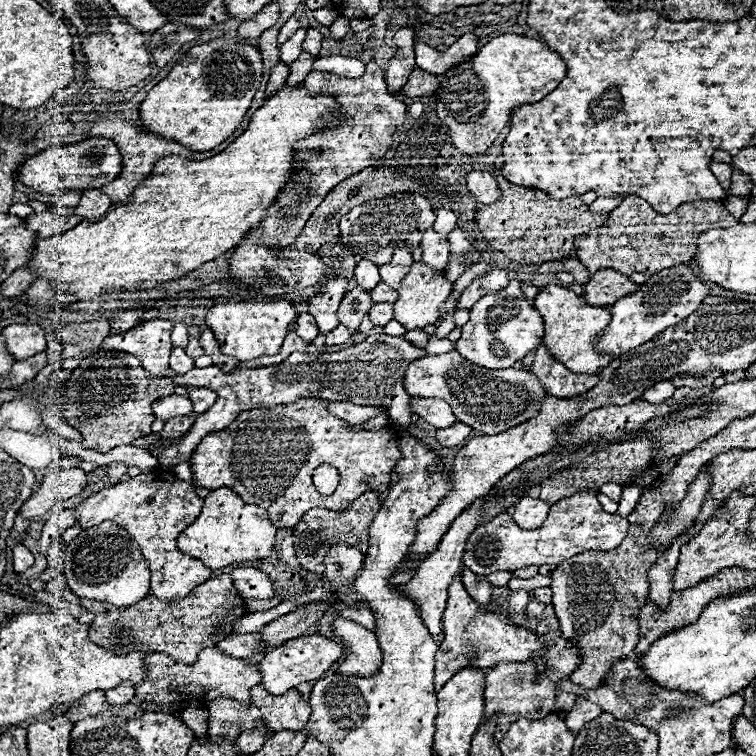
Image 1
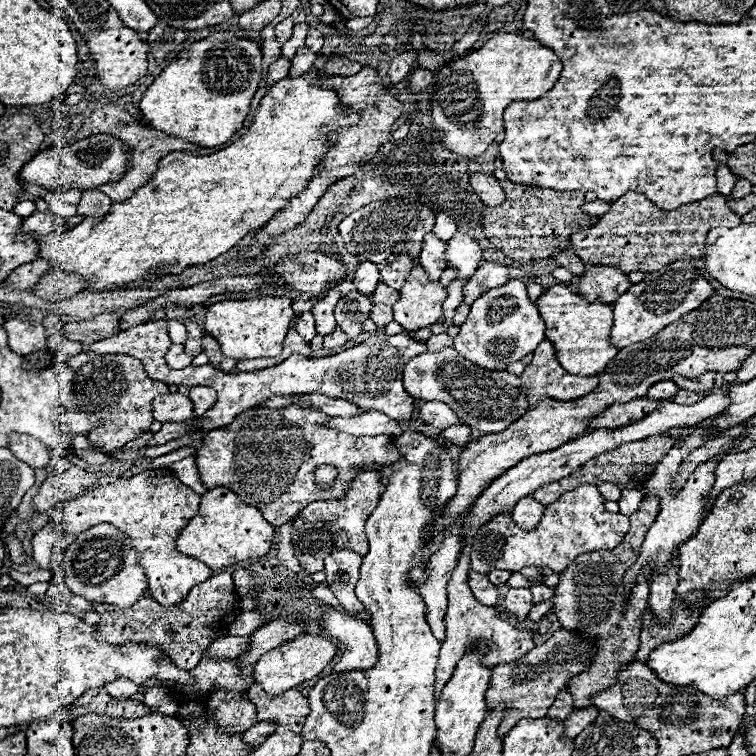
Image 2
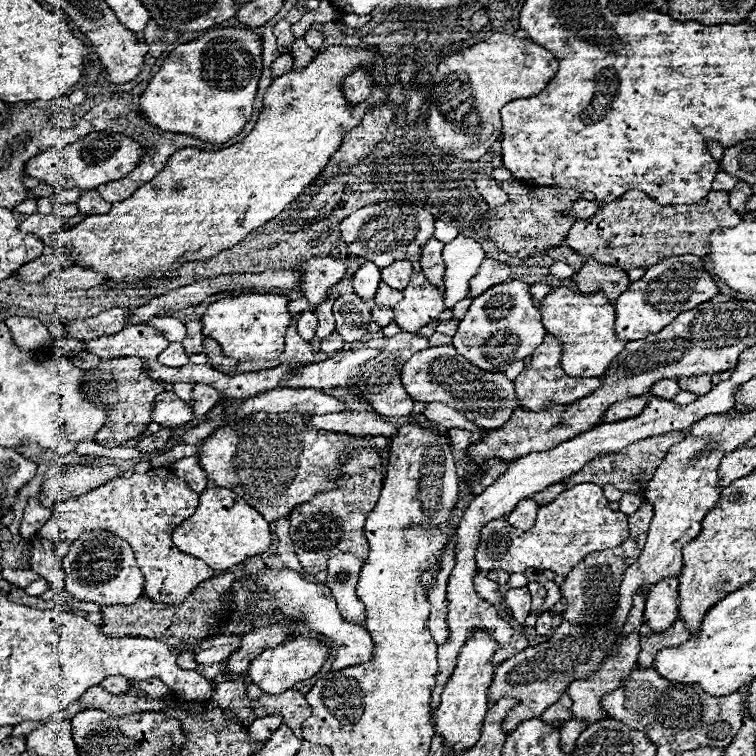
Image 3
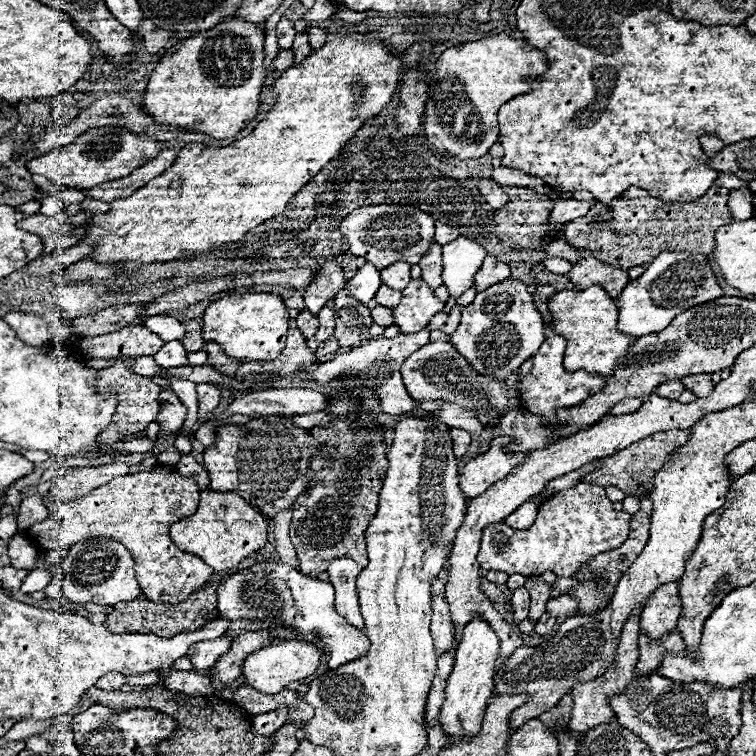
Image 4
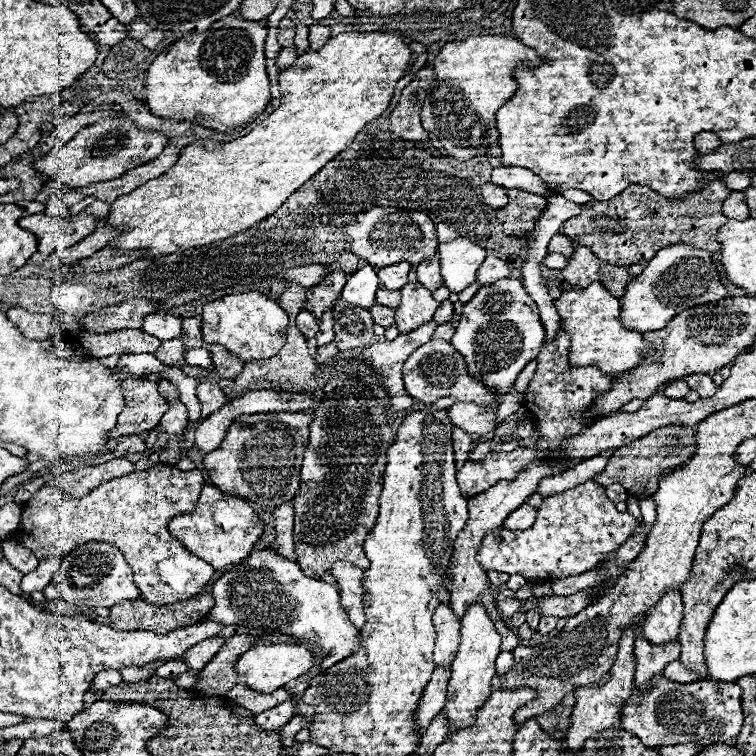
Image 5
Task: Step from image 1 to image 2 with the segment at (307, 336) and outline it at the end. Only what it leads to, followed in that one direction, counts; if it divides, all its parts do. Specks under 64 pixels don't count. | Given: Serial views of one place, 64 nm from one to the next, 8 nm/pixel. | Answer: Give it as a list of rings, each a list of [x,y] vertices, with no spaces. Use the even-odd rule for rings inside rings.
[[[302,312],[298,318],[296,318],[296,330],[298,334],[310,342],[314,336],[316,336],[316,328],[314,328],[314,316],[310,312]]]

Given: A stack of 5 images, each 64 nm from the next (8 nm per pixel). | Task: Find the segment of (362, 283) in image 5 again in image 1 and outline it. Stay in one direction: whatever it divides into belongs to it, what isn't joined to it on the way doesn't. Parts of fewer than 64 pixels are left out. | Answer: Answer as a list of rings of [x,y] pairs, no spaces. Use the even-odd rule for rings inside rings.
[[[360,260],[356,264],[356,270],[354,270],[354,280],[360,288],[366,288],[368,292],[380,282],[380,274],[378,274],[378,266],[370,260]]]

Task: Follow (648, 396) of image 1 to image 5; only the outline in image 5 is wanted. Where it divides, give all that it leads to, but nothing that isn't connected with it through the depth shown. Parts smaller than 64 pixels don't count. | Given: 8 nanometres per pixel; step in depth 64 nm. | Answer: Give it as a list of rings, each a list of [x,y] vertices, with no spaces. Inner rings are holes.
[[[676,380],[676,382],[666,384],[662,388],[662,394],[664,396],[672,396],[672,398],[684,398],[688,392],[690,392],[690,388],[688,388],[688,384],[684,380]]]

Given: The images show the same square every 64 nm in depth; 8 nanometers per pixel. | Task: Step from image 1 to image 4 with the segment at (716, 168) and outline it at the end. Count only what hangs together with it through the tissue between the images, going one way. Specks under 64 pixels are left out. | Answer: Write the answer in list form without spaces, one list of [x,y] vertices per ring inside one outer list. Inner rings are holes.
[[[718,174],[718,178],[714,180],[714,186],[716,188],[728,188],[728,190],[736,190],[736,188],[742,188],[742,186],[746,186],[748,182],[746,180],[742,180],[742,178],[736,178],[734,174]]]

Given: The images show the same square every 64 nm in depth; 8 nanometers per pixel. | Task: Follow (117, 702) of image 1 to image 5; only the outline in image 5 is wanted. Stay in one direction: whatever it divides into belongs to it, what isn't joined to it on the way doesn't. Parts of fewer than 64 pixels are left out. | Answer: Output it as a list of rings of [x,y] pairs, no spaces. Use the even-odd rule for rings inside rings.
[[[102,670],[96,674],[94,682],[92,682],[92,688],[94,690],[108,690],[110,686],[118,686],[122,684],[122,674],[118,670]]]

